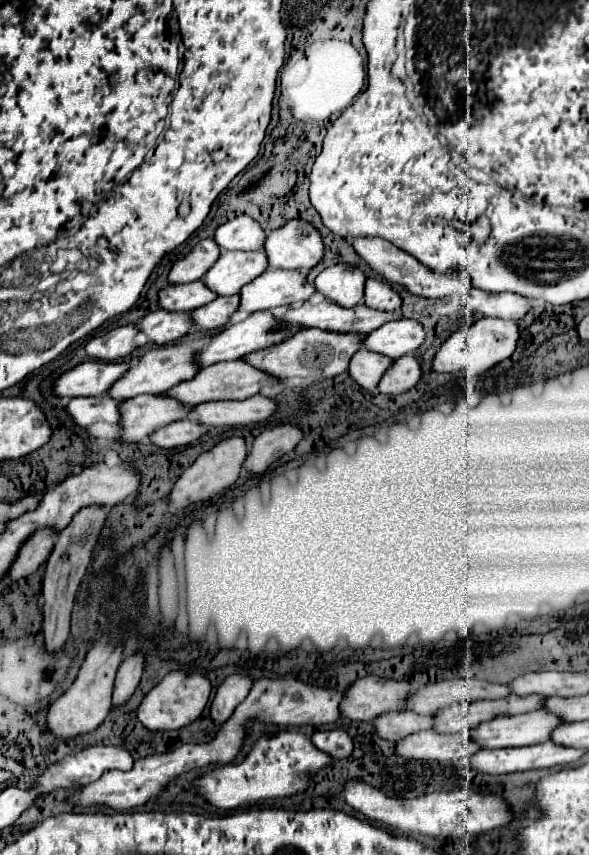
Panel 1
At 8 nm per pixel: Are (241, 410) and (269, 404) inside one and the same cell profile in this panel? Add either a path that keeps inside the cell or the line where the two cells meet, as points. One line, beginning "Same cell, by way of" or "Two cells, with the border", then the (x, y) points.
Same cell, by way of (255, 404)

